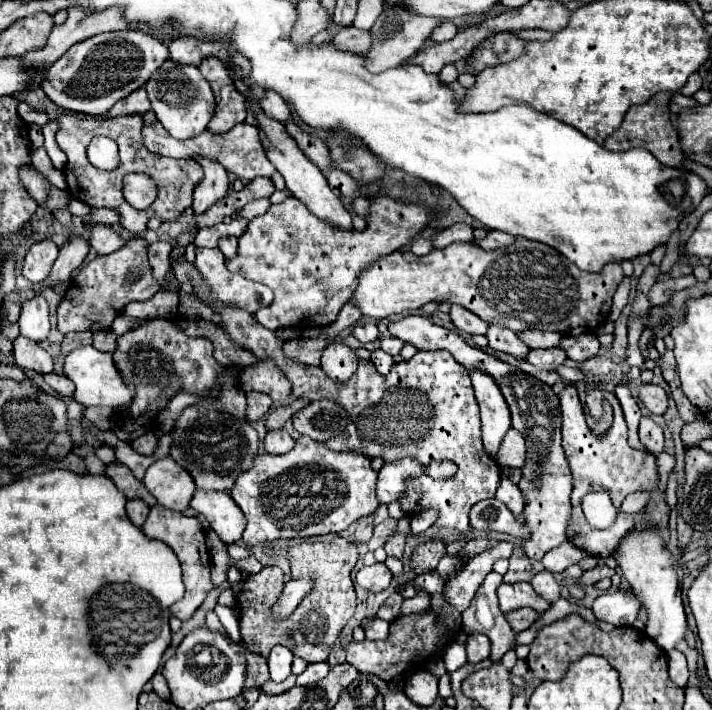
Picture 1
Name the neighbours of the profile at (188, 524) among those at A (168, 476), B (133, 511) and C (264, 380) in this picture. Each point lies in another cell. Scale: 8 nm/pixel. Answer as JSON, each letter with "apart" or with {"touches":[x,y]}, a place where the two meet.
{"A":{"touches":[171,509]},"B":{"touches":[146,518]},"C":"apart"}

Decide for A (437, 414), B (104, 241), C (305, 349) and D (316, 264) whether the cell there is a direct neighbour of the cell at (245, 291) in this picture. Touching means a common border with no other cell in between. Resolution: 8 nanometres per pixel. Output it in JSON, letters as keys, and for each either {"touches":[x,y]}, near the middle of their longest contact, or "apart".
{"A":{"touches":[237,305]},"B":"apart","C":"apart","D":{"touches":[254,281]}}

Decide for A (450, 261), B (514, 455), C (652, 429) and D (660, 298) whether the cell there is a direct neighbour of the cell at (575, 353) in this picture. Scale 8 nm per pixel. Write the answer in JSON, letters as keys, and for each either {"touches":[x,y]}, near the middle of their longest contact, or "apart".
{"A":{"touches":[578,334]},"B":"apart","C":"apart","D":"apart"}

